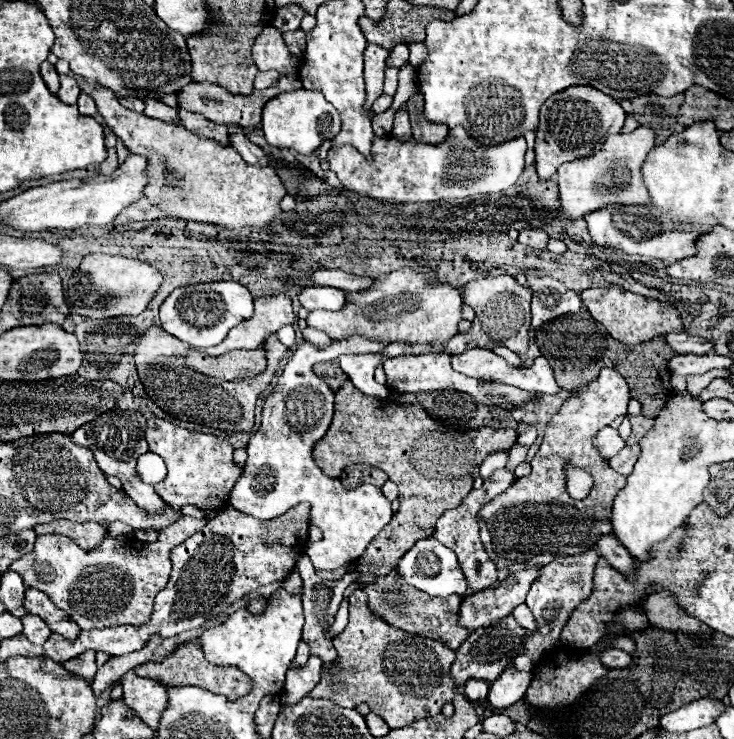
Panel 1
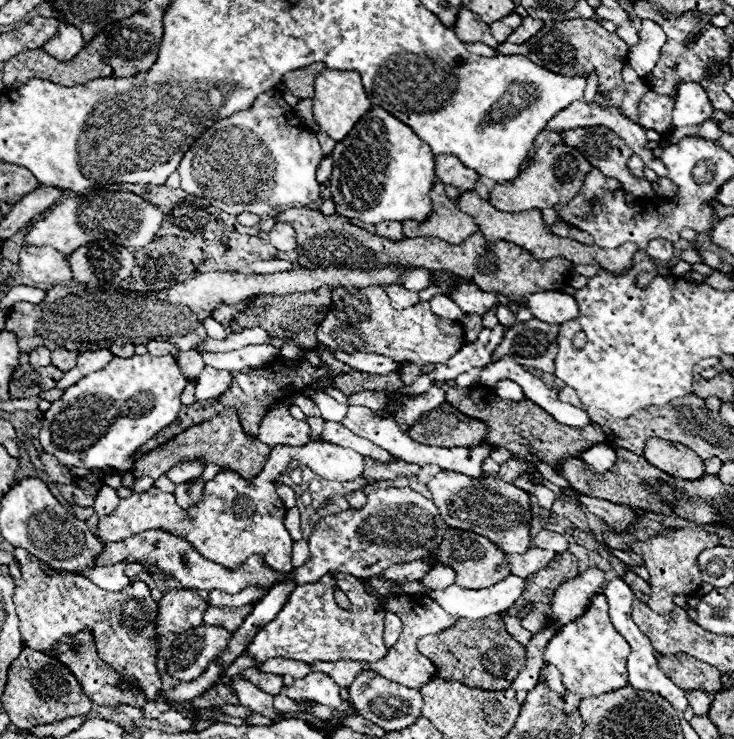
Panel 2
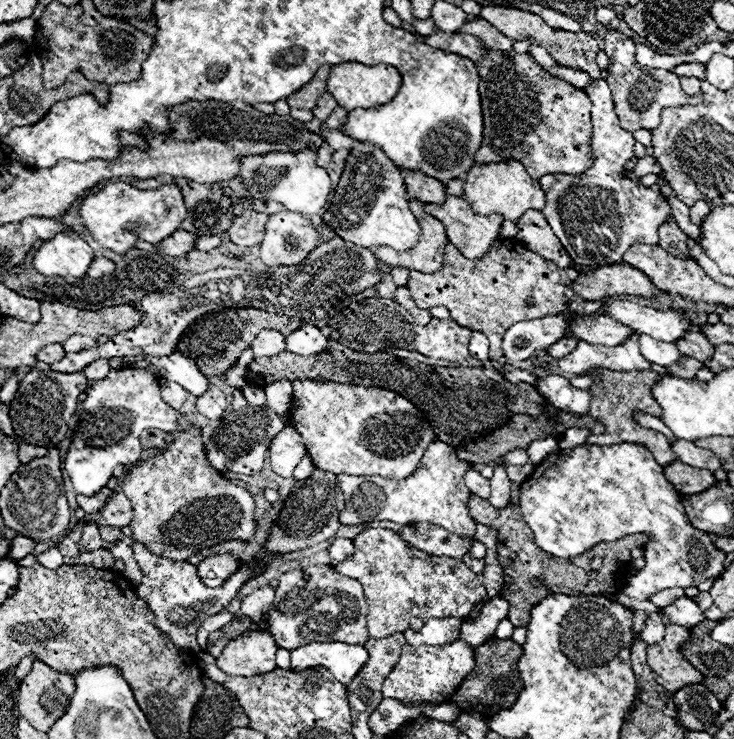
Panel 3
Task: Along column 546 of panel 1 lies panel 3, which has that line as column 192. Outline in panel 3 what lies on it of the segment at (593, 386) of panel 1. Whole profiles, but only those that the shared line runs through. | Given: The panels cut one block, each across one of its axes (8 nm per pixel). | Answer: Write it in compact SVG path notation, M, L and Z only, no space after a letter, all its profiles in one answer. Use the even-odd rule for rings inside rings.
M184 428L180 430L174 440L158 452L150 460L142 460L136 466L128 470L124 476L124 494L128 496L134 516L130 522L130 528L134 532L134 540L142 542L150 552L156 552L158 556L168 556L170 560L188 560L188 556L212 548L214 544L226 542L226 540L250 540L254 536L254 498L250 492L234 486L230 480L218 476L208 462L204 454L202 434L200 428Z

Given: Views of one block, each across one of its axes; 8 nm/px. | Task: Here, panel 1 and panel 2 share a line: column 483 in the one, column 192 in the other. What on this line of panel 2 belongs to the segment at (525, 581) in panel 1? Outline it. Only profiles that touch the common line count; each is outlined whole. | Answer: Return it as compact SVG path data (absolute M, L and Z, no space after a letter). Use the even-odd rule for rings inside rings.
M170 588L160 604L156 618L156 636L166 636L168 632L180 634L188 628L200 626L208 602L198 596L196 590L174 590Z

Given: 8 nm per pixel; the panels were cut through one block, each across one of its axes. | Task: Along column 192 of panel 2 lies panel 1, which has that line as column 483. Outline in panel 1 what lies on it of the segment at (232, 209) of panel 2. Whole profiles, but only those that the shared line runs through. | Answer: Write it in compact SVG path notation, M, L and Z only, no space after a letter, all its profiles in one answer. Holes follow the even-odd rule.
M456 126L440 144L426 144L414 138L398 140L392 134L384 138L374 136L372 162L352 146L330 148L328 164L340 184L350 192L376 200L416 204L502 192L514 186L522 176L524 152L524 136L518 136L504 144L480 144L466 132L464 126Z

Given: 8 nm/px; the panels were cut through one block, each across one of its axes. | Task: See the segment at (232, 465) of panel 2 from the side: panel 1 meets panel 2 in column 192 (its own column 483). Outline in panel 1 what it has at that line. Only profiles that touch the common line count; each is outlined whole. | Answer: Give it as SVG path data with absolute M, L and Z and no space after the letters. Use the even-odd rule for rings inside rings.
M350 380L338 388L330 430L314 446L316 464L328 476L338 478L344 468L364 462L384 470L400 490L398 512L356 560L362 584L374 584L378 578L390 574L416 540L432 536L436 520L446 510L460 506L464 496L470 494L482 460L490 452L510 450L516 438L518 432L512 428L482 426L458 430L438 424L420 404L396 404L372 398L360 392Z

